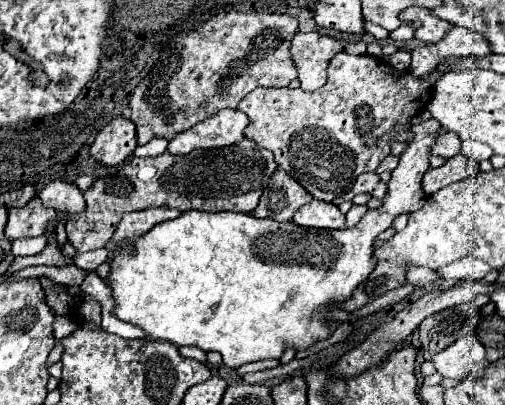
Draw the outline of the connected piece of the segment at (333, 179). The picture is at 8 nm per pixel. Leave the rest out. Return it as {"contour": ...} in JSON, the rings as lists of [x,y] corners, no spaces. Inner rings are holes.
{"contour":[[[339,52],[329,64],[327,84],[319,90],[305,92],[301,88],[255,88],[247,98],[243,98],[243,102],[239,102],[237,108],[249,116],[249,124],[243,132],[245,138],[271,150],[277,166],[293,176],[313,198],[333,202],[337,196],[353,188],[359,174],[375,172],[379,168],[381,160],[391,154],[391,142],[411,142],[411,130],[399,132],[397,126],[407,124],[427,106],[435,82],[435,74],[415,78],[409,70],[395,70],[379,58]]]}

